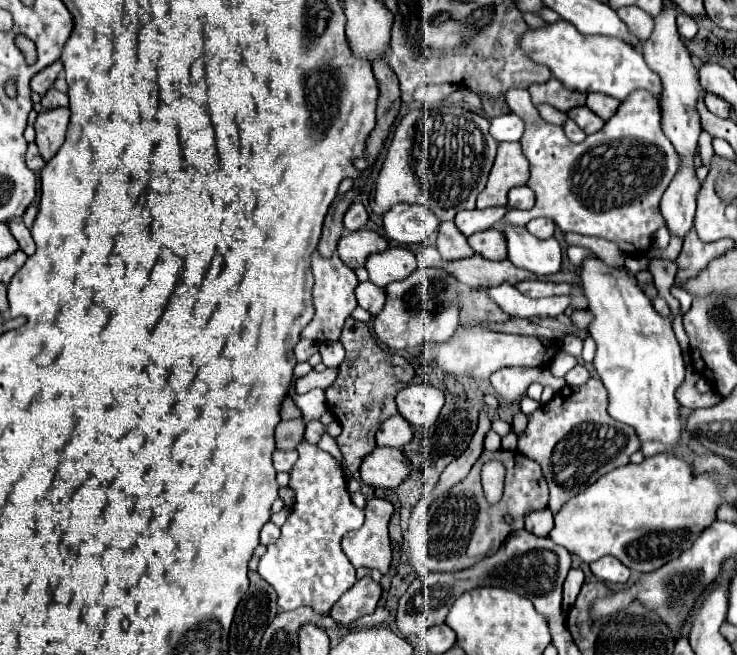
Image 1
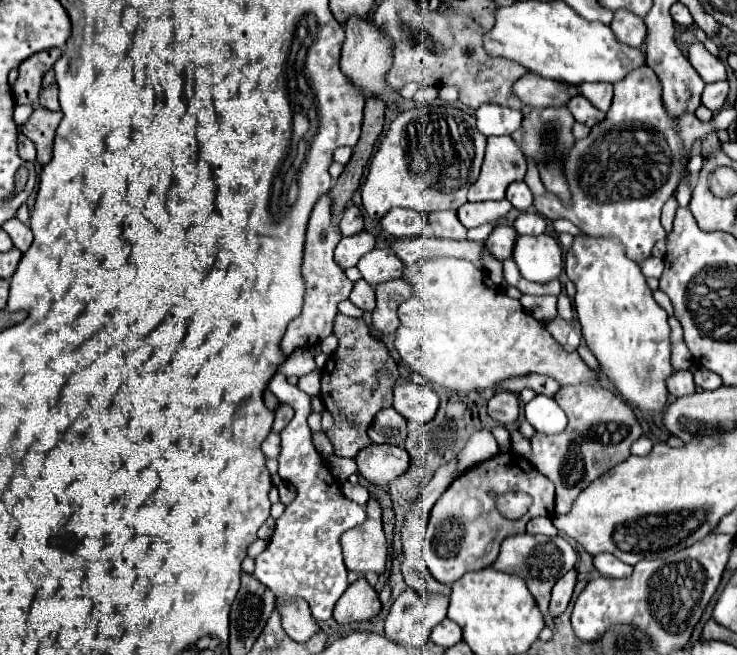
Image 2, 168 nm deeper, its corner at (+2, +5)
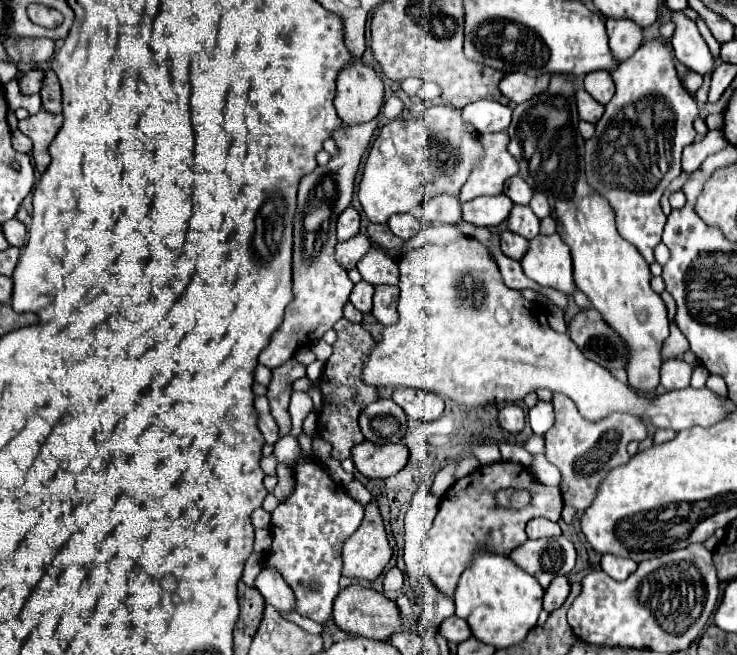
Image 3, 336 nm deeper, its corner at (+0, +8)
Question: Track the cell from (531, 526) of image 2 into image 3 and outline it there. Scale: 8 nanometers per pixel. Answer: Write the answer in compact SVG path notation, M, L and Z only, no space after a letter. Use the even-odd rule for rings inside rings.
M533 518L527 524L527 536L529 538L551 538L551 536L561 536L561 528L557 522L549 522L545 518Z

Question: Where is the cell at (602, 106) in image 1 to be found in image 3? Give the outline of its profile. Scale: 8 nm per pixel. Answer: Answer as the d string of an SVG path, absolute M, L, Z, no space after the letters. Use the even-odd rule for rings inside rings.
M589 72L589 76L585 76L585 90L599 104L607 104L615 94L615 84L609 72Z

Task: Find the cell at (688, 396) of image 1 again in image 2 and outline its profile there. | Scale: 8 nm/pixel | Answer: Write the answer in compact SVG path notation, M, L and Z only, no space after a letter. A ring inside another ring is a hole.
M675 371L667 379L667 389L673 397L683 397L683 395L695 393L695 381L693 381L691 371Z

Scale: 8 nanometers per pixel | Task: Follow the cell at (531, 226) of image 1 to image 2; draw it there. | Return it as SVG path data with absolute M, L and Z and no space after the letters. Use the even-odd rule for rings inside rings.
M525 211L515 221L515 229L519 235L539 235L545 233L545 227L547 227L545 219L535 211Z

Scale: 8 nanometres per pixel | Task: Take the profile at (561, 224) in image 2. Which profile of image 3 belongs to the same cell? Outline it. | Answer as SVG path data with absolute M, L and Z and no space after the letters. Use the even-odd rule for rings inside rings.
M535 194L533 200L529 202L531 210L539 216L539 218L545 218L549 216L549 202L547 202L547 196L545 194Z

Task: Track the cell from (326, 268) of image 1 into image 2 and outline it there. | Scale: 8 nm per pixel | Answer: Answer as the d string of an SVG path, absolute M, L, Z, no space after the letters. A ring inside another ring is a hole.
M323 195L313 207L309 227L307 227L305 261L303 261L303 277L307 283L307 291L305 291L305 303L303 303L301 315L289 323L287 333L283 337L281 347L287 355L293 353L297 347L311 347L321 343L325 337L329 337L333 333L337 305L345 301L351 293L353 283L347 279L345 271L333 259L333 249L339 239L341 239L341 233L337 233L337 221L331 217L331 199L329 195Z

